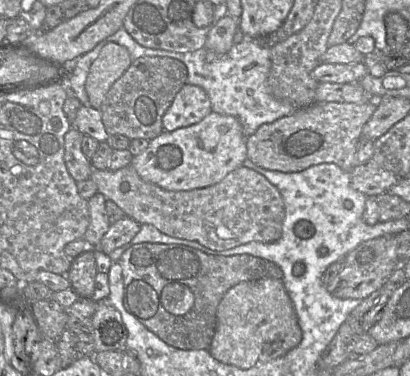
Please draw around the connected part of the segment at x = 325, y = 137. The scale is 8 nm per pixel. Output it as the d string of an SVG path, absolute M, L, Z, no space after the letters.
M370 100L362 104L316 102L308 107L298 108L291 115L261 125L248 136L246 138L247 158L259 167L281 172L299 172L321 163L334 163L344 171L351 171L357 165L356 151L362 129L372 117L376 107L377 100Z

